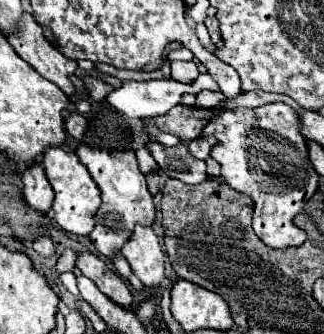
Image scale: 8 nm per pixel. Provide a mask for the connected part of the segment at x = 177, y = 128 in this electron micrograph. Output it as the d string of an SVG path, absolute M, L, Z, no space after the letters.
M177 104L173 110L169 110L165 116L157 116L153 118L153 122L169 132L169 134L175 134L175 136L183 136L187 140L195 140L199 136L199 130L203 128L203 122L209 118L207 110L197 110L197 112L191 112L189 106L183 106L183 104Z

